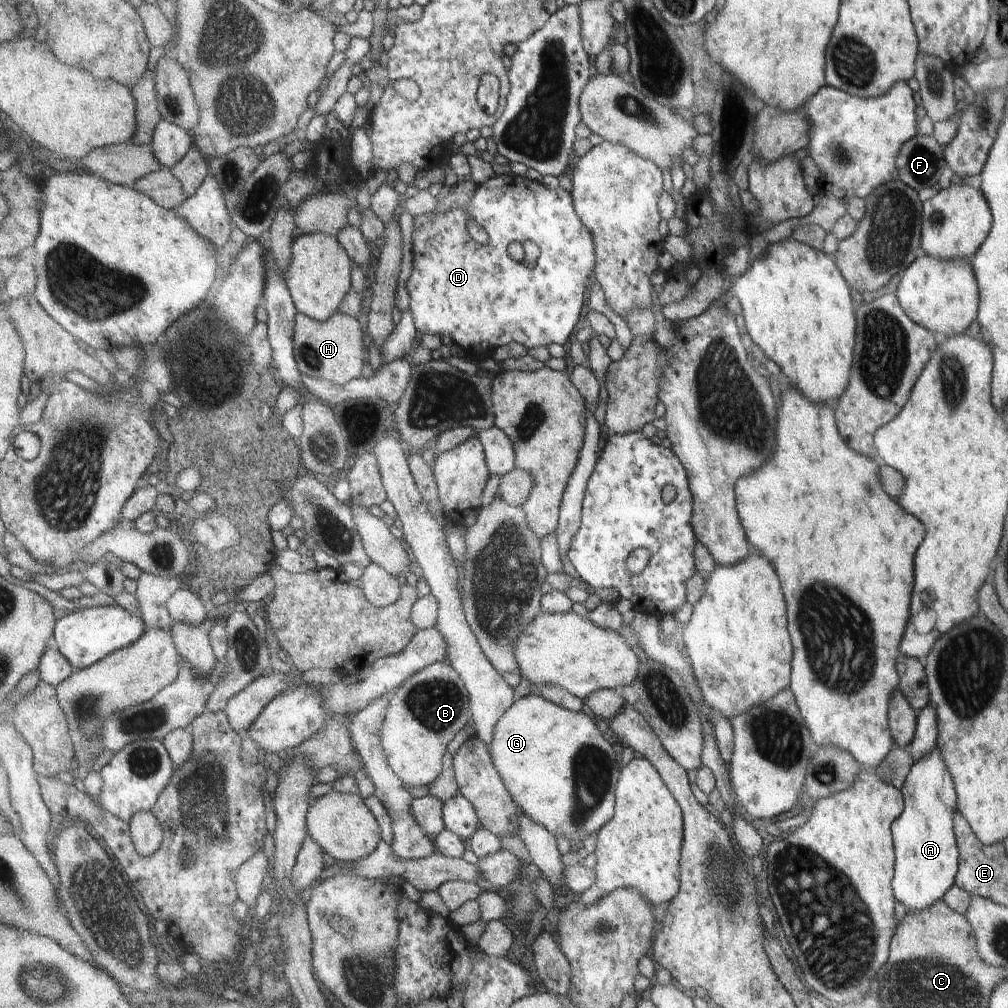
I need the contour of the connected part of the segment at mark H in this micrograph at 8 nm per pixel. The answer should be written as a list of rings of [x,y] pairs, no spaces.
[[[303,313],[296,316],[295,358],[302,374],[344,385],[368,374],[361,324],[351,315],[335,313],[327,322],[319,322]]]

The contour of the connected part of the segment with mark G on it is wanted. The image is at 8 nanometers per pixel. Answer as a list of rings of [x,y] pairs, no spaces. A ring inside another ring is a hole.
[[[535,694],[525,695],[518,699],[497,723],[493,734],[493,744],[491,744],[490,755],[495,770],[499,772],[501,780],[503,780],[503,784],[505,784],[505,788],[507,788],[509,794],[513,797],[514,802],[519,805],[519,808],[521,808],[527,816],[532,816],[535,822],[546,826],[547,830],[557,838],[563,836],[573,842],[582,842],[588,838],[590,834],[597,835],[616,814],[616,790],[623,767],[618,763],[617,752],[615,752],[613,744],[611,744],[609,740],[605,740],[603,732],[597,728],[597,724],[595,724],[585,712],[571,712],[571,709],[561,708],[561,706],[553,704],[553,702],[547,700],[545,697],[536,696]]]

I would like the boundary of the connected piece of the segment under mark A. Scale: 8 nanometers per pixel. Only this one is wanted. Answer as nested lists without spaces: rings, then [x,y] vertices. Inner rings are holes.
[[[927,704],[914,715],[915,736],[909,744],[913,762],[900,788],[903,810],[890,826],[894,850],[891,892],[905,910],[919,912],[941,900],[947,889],[954,884],[959,860],[953,834],[956,796],[951,776],[936,746],[935,712],[931,704]]]

